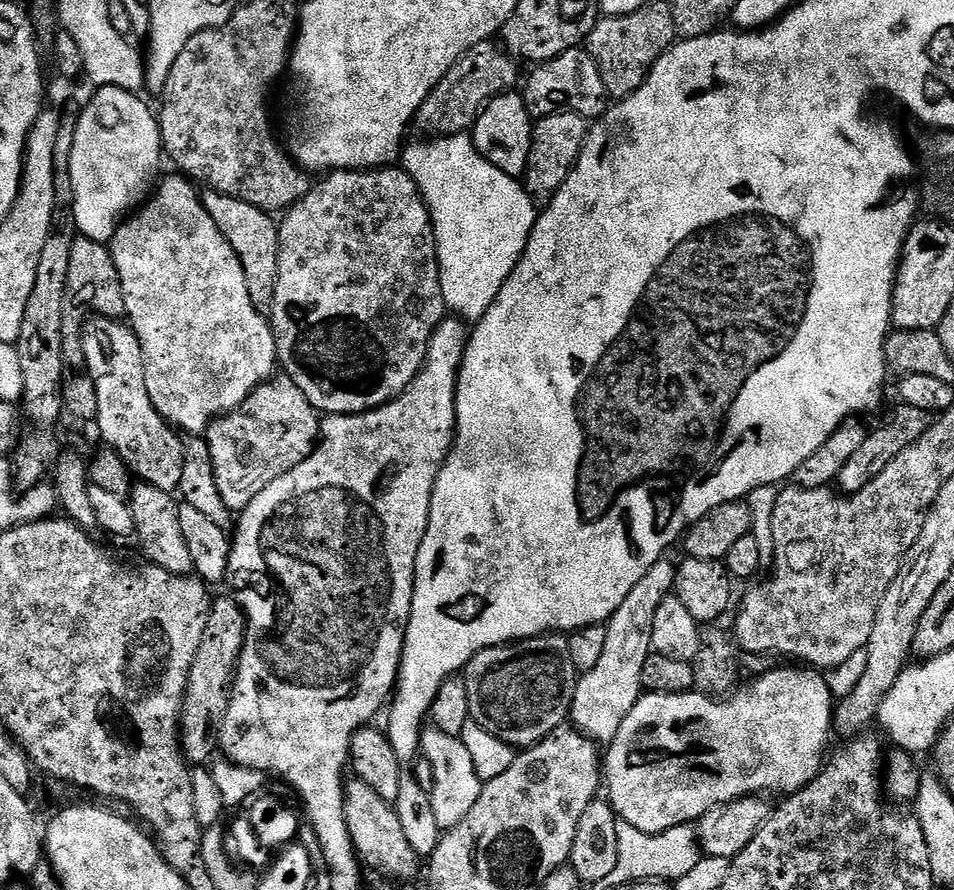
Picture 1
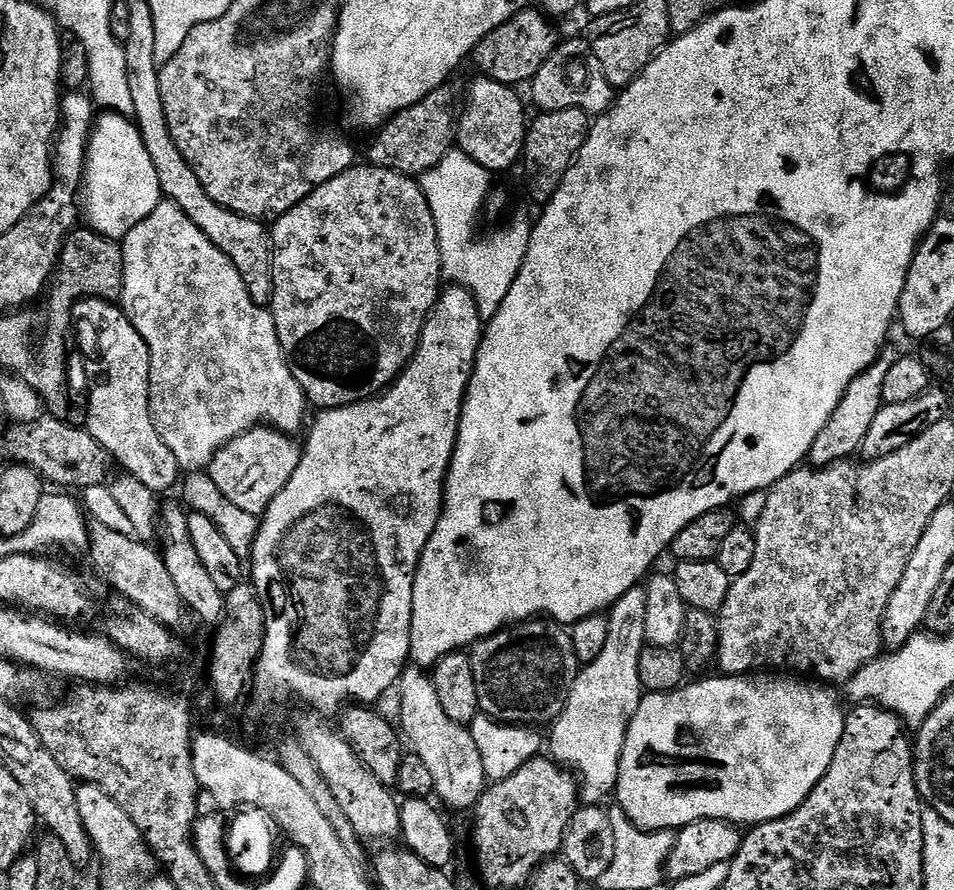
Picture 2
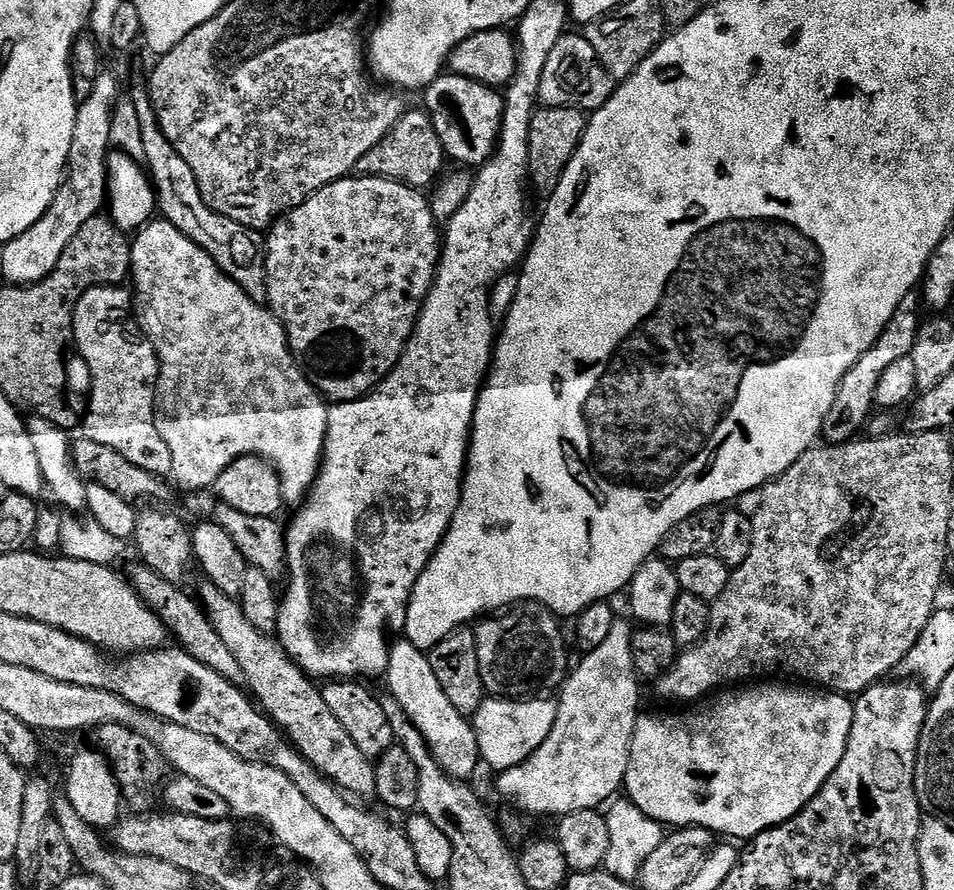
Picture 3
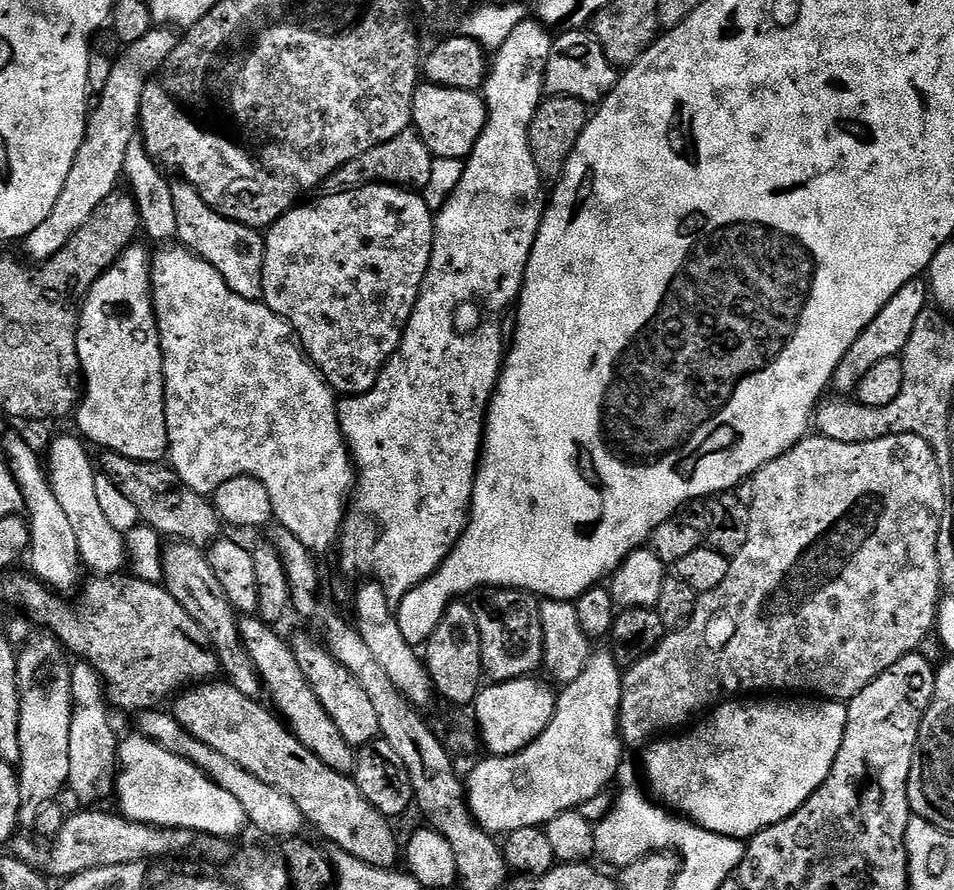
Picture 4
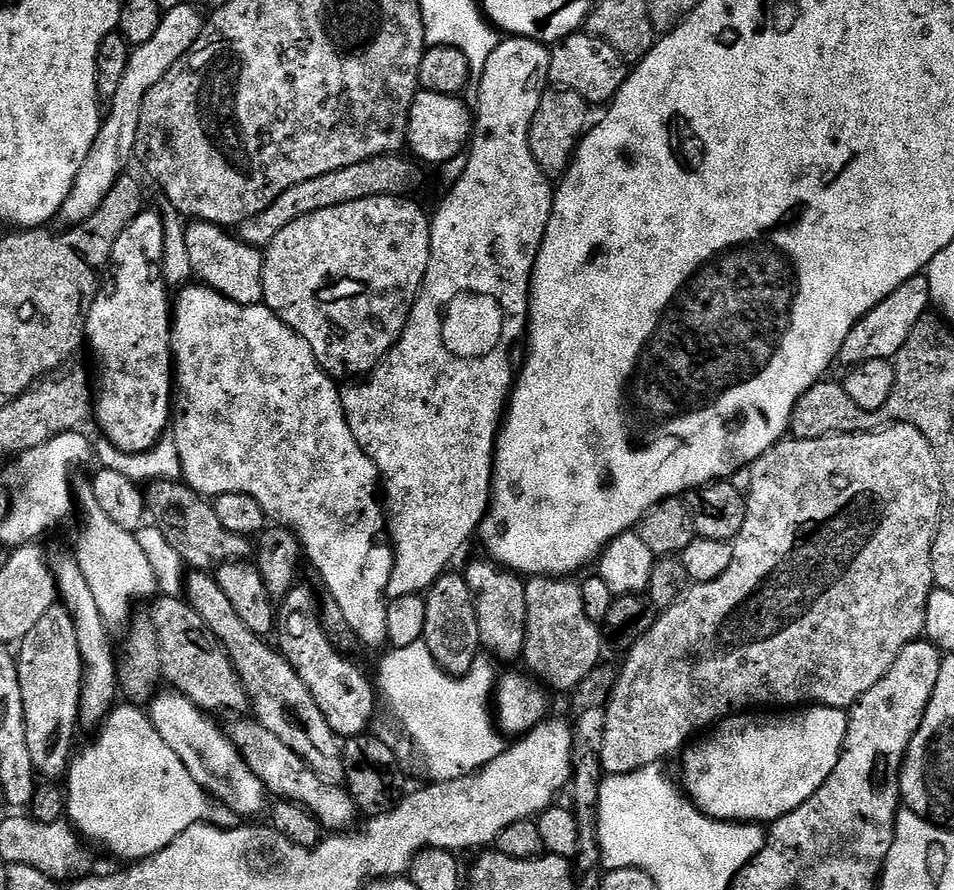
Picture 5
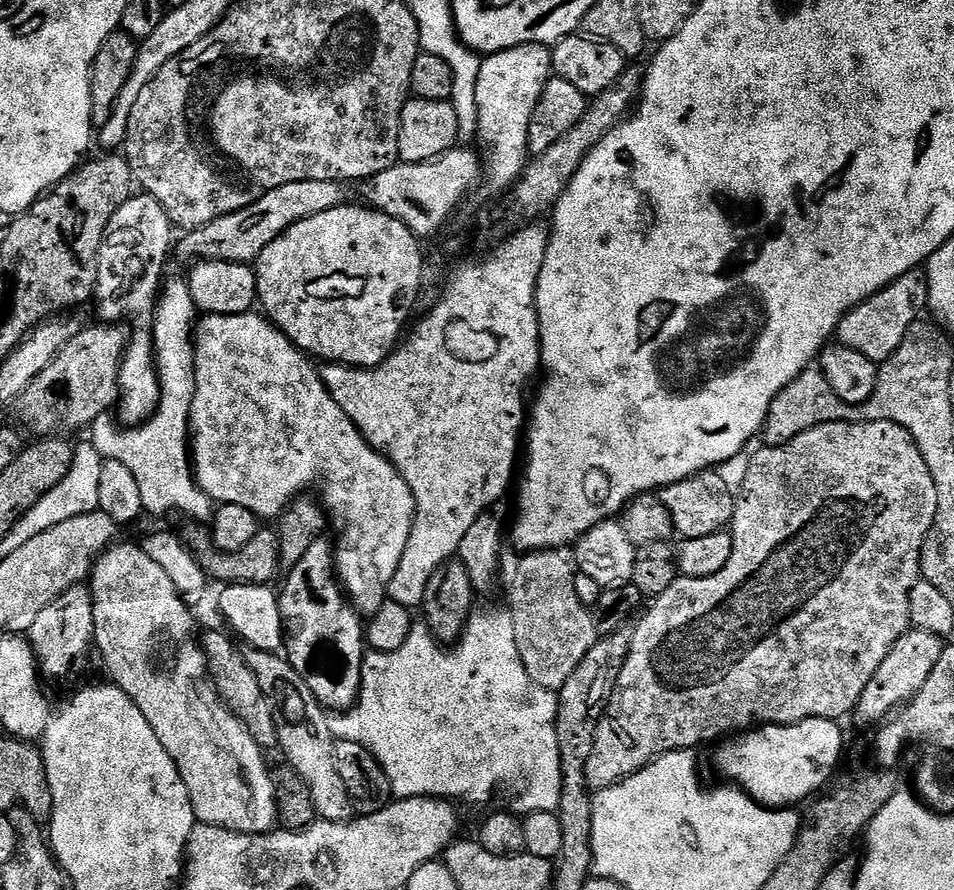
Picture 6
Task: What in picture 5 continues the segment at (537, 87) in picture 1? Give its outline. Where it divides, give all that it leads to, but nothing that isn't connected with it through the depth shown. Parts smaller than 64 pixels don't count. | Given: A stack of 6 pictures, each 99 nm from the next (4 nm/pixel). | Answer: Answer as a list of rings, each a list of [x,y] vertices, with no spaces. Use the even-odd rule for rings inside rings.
[[[584,30],[559,40],[551,45],[550,51],[552,57],[549,81],[557,89],[578,94],[592,106],[596,104],[604,106],[614,99],[630,71],[629,65],[620,57],[618,50],[606,46],[606,42],[602,42],[596,36],[588,35]]]

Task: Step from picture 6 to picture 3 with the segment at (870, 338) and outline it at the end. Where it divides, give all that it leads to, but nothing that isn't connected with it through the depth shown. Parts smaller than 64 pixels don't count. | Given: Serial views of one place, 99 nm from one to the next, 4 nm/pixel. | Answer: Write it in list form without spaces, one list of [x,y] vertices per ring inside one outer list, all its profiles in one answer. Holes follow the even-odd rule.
[[[919,295],[902,298],[898,310],[894,310],[894,318],[886,322],[886,330],[878,334],[878,342],[874,342],[874,346],[870,346],[870,350],[866,350],[862,358],[858,358],[858,362],[850,366],[850,370],[846,370],[846,378],[842,378],[834,394],[834,406],[830,406],[830,414],[824,416],[824,444],[846,444],[857,439],[865,431],[876,408],[874,390],[878,390],[878,381],[882,378],[882,373],[890,366],[890,362],[898,362],[898,358],[906,358],[912,354],[912,347],[918,338],[918,330],[922,323],[920,312],[922,313],[922,300]]]

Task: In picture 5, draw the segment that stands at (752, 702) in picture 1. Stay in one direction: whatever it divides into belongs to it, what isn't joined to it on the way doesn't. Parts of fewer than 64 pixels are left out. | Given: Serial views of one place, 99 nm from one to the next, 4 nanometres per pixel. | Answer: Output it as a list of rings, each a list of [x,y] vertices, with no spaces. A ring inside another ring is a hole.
[[[817,704],[777,712],[780,712],[777,716],[733,714],[700,738],[705,740],[697,739],[683,749],[679,757],[680,772],[684,775],[683,791],[700,811],[713,820],[771,822],[782,818],[809,800],[822,786],[822,782],[830,778],[834,766],[838,766],[848,733],[848,712],[845,709]]]

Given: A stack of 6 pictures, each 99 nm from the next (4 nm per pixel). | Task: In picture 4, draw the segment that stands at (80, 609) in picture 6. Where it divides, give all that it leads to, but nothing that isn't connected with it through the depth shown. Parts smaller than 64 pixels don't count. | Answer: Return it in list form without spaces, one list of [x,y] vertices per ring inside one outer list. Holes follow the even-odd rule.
[[[40,634],[24,649],[18,652],[17,674],[19,683],[26,686],[20,694],[20,725],[18,726],[18,742],[21,743],[21,760],[18,765],[20,781],[20,823],[24,830],[35,829],[38,822],[38,810],[42,806],[53,803],[60,791],[68,788],[70,778],[70,722],[72,721],[72,664],[66,655],[66,649],[55,636]]]

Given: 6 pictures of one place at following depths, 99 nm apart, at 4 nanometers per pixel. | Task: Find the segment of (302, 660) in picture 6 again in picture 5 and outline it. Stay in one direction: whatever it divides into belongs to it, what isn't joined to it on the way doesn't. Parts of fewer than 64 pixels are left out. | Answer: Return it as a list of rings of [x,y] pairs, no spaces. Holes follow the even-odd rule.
[[[297,586],[290,590],[290,594],[286,594],[284,599],[278,604],[278,623],[274,628],[275,643],[286,658],[286,662],[290,662],[290,666],[294,666],[294,674],[298,674],[298,678],[302,678],[302,682],[306,682],[306,690],[310,690],[310,694],[314,698],[314,702],[318,702],[318,710],[322,710],[322,718],[326,718],[326,722],[330,722],[330,730],[334,730],[334,734],[341,738],[350,736],[363,736],[369,731],[368,728],[372,724],[372,719],[376,716],[376,704],[378,708],[378,692],[374,687],[373,681],[364,677],[364,672],[339,648],[332,645],[332,639],[324,633],[324,628],[317,619],[318,600],[312,597],[312,592],[303,586]]]

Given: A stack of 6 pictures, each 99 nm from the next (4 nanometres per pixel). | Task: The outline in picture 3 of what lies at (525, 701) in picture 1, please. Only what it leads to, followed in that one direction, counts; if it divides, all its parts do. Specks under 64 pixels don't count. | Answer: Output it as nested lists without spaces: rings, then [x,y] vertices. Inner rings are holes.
[[[523,600],[521,604],[513,604],[510,608],[505,608],[499,614],[489,615],[487,618],[481,619],[475,625],[476,645],[478,646],[478,670],[482,674],[482,686],[485,693],[492,698],[507,698],[509,700],[518,700],[521,698],[532,698],[537,694],[544,694],[547,688],[553,690],[559,689],[564,681],[570,675],[570,663],[568,664],[568,648],[564,645],[564,634],[560,630],[561,621],[556,613],[551,612],[544,604],[535,604],[533,600]]]

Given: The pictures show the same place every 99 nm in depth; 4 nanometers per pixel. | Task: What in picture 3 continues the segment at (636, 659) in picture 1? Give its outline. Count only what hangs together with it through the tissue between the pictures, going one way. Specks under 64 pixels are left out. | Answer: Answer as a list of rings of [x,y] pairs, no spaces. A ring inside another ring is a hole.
[[[624,618],[616,619],[606,642],[602,642],[598,650],[587,653],[583,657],[584,661],[577,668],[575,665],[571,669],[568,679],[559,689],[558,718],[546,742],[542,742],[542,746],[538,746],[538,750],[534,750],[534,754],[530,754],[526,762],[501,772],[495,777],[497,790],[514,807],[521,808],[521,810],[516,809],[521,813],[529,812],[532,816],[559,818],[566,814],[574,814],[578,810],[599,809],[607,805],[623,789],[626,770],[630,762],[632,735],[642,712],[640,709],[642,684],[634,670],[634,662],[630,654],[630,638],[634,628],[627,619],[625,620]]]

